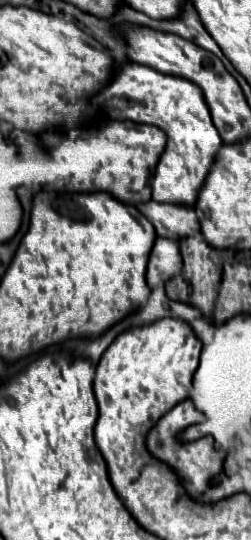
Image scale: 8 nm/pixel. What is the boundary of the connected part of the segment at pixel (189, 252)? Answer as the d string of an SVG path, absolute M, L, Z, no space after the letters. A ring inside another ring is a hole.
M196 234L196 236L180 240L180 252L182 252L182 258L184 258L184 266L182 266L180 274L166 280L166 294L172 300L184 300L184 302L200 308L204 316L212 318L214 302L216 302L216 296L218 296L220 280L222 280L222 264L224 264L226 250L212 248L202 234Z

